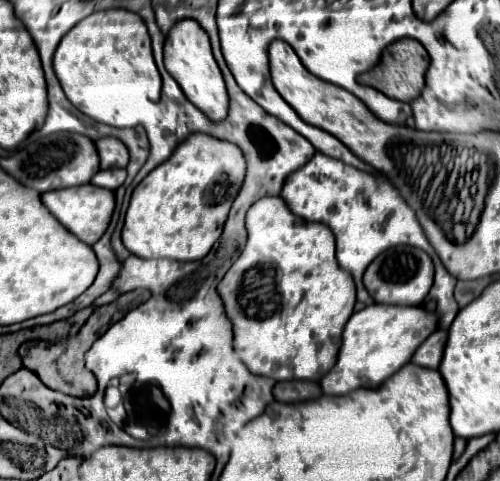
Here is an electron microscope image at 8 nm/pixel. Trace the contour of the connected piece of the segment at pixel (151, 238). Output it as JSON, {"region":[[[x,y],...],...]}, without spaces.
{"region":[[[204,133],[188,135],[188,139],[184,139],[180,147],[176,147],[170,159],[166,159],[164,165],[148,173],[142,179],[142,183],[134,189],[122,229],[124,245],[128,247],[130,253],[142,259],[170,257],[176,261],[196,261],[206,257],[212,245],[222,235],[232,201],[236,199],[242,187],[244,171],[246,171],[246,159],[244,153],[240,153],[240,147],[236,147],[236,143],[228,143],[226,139],[222,141]]]}

